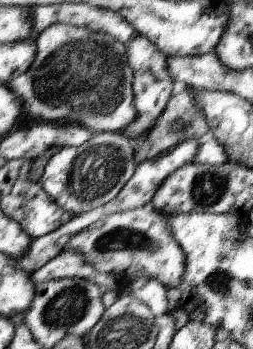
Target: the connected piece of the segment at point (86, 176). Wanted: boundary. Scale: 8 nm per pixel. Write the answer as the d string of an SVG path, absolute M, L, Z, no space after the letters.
M91 133L81 145L63 146L57 150L47 160L38 181L63 211L74 215L98 208L113 199L135 168L134 145L123 133Z

